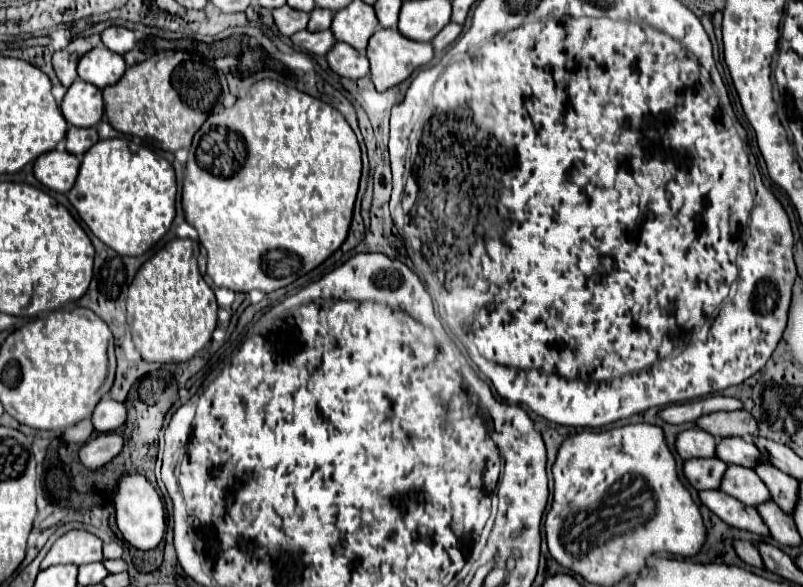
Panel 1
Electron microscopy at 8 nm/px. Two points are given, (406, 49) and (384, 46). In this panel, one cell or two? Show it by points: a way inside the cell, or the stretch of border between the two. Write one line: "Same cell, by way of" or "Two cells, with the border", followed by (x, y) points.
Same cell, by way of (397, 44)

